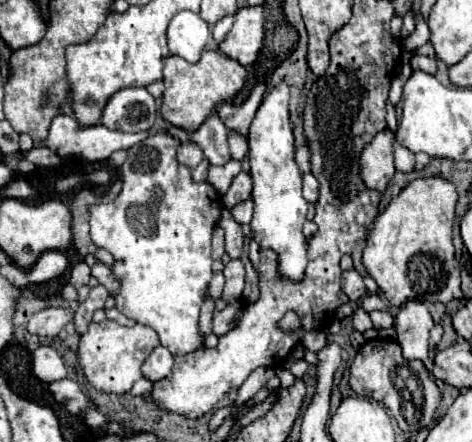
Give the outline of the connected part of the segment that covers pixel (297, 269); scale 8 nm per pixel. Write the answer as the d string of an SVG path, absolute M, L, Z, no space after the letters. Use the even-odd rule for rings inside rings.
M277 84L267 90L253 122L249 128L249 160L251 160L251 178L253 178L253 194L251 200L255 204L253 220L251 220L251 236L261 248L273 248L279 254L279 272L291 280L301 280L303 270L307 266L307 244L301 232L307 214L307 200L301 194L301 172L295 164L295 136L289 122L289 86Z

